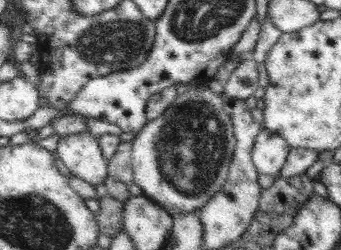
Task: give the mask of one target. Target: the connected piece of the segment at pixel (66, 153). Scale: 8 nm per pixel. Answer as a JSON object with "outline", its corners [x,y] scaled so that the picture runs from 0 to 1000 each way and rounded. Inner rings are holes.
{"outline":[[[258,524],[176,544],[161,620],[211,700],[261,740],[302,736],[320,700],[317,640],[299,616],[287,556]]]}

